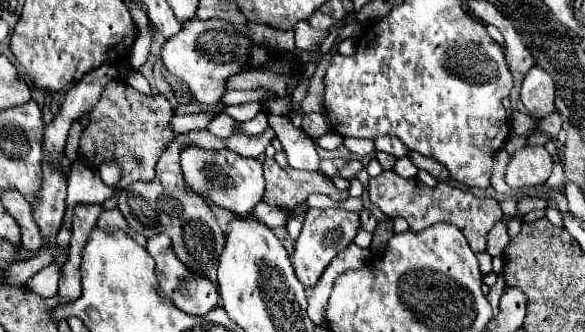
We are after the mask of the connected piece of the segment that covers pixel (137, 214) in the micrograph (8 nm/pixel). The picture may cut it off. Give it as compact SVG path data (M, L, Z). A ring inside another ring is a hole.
M270 126L258 134L258 136L230 136L222 139L214 134L210 134L208 130L192 130L186 134L176 134L170 142L168 148L162 150L160 160L156 164L156 176L150 182L134 182L128 188L122 190L120 194L120 202L122 202L122 214L128 220L130 228L136 230L138 234L150 238L156 234L168 234L172 238L174 244L174 252L180 258L180 262L190 268L192 272L208 278L214 288L218 288L218 280L216 280L216 268L218 268L218 260L220 254L224 250L224 232L216 222L216 216L212 212L212 208L204 202L204 198L188 192L184 188L184 180L180 176L180 148L182 144L193 142L203 148L211 150L236 150L242 156L260 156L264 154L264 148L271 143L276 136L274 130Z

